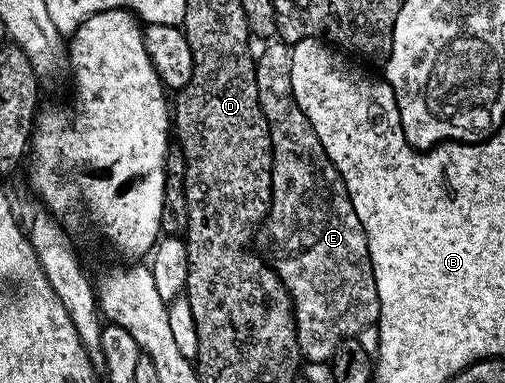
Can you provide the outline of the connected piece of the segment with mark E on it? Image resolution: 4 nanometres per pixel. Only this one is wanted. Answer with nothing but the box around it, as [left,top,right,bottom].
[254,41,380,363]

